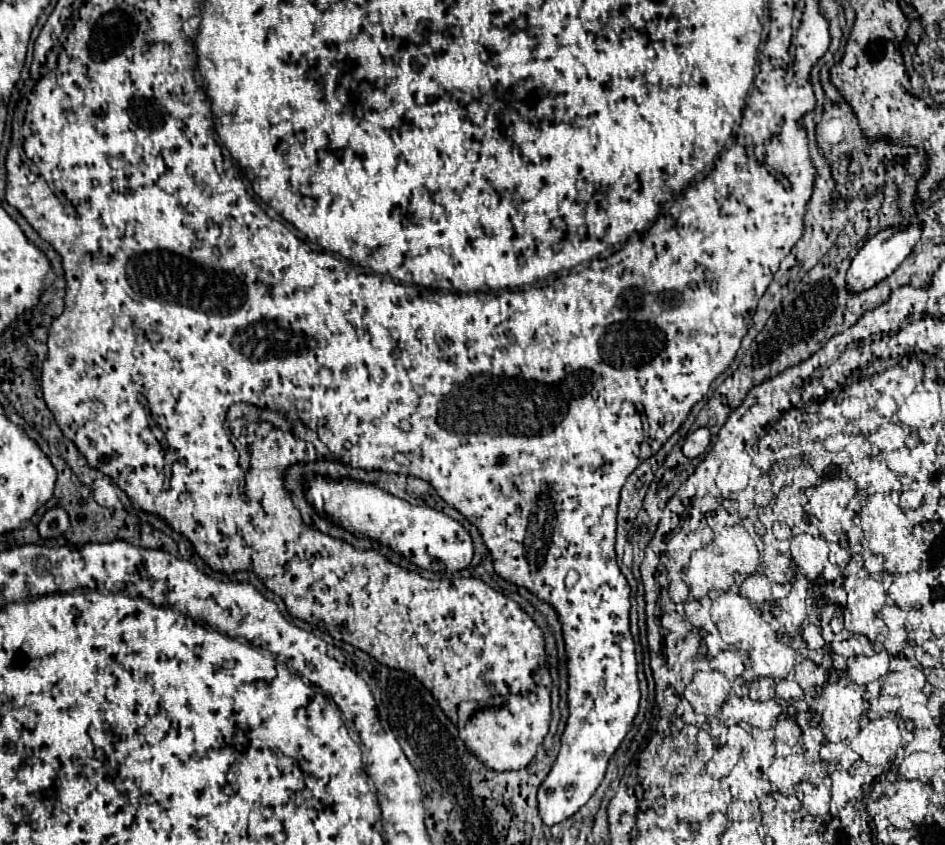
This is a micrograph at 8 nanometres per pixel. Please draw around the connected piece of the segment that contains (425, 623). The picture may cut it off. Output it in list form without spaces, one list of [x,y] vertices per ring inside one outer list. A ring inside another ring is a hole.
[[[312,527],[298,531],[298,539],[298,545],[302,545],[302,539],[306,543],[306,557],[294,561],[294,573],[306,581],[306,601],[310,601],[310,613],[314,613],[314,627],[362,649],[386,667],[414,675],[454,723],[458,723],[458,705],[464,699],[480,703],[482,707],[460,727],[460,739],[488,769],[518,771],[534,759],[550,725],[552,681],[544,663],[542,631],[512,599],[473,577],[444,577],[435,581],[420,577],[418,573],[392,565],[372,549],[352,549],[352,545]]]

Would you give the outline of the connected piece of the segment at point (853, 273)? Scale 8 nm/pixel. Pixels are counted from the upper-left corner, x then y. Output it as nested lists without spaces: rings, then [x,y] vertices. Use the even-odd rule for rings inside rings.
[[[908,225],[902,229],[884,229],[878,235],[874,235],[872,239],[868,239],[864,243],[864,247],[856,253],[856,257],[852,259],[852,265],[846,273],[846,289],[850,293],[862,293],[874,285],[878,285],[880,281],[884,281],[888,275],[892,275],[896,271],[896,267],[910,255],[910,251],[914,249],[916,241],[920,239],[920,225]]]

